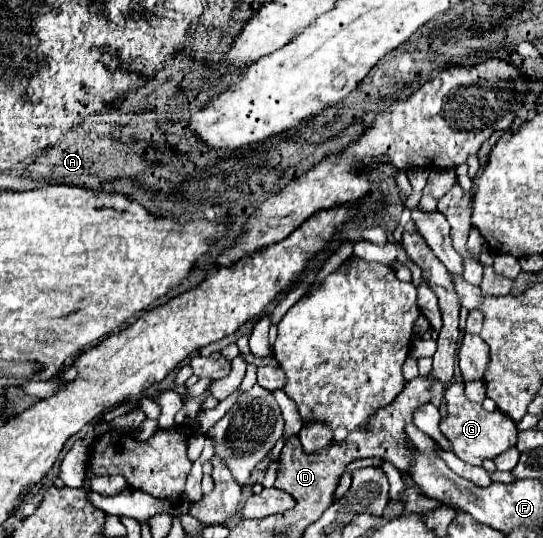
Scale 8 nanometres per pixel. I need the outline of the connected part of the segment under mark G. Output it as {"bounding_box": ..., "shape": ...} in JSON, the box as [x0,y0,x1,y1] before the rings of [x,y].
{"bounding_box":[440,383,518,465],"shape":[[[452,383],[446,389],[444,397],[448,403],[448,419],[440,421],[440,429],[450,439],[454,453],[462,461],[466,461],[470,465],[482,465],[484,459],[494,459],[496,455],[500,455],[516,445],[518,431],[516,431],[514,421],[500,411],[488,413],[480,403],[468,401],[464,395],[464,383]]]}

